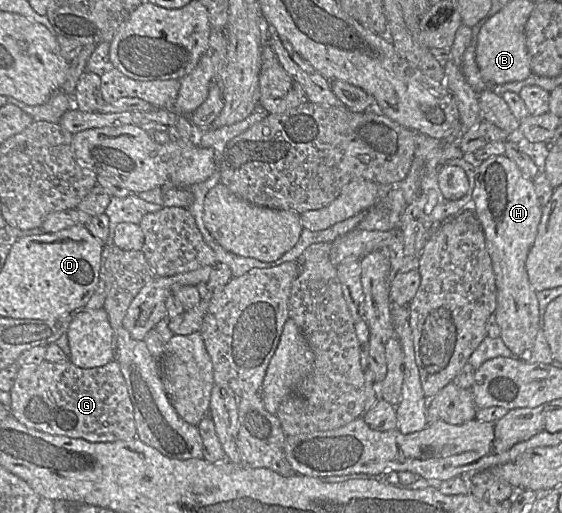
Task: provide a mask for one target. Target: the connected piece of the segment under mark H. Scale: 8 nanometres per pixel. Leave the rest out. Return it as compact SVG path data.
M495 155L476 167L475 186L472 192L472 210L484 231L486 248L492 260L496 279L497 306L493 313L500 327L500 338L515 357L525 357L541 330L541 315L537 292L530 284L526 271L526 259L537 235L542 216L542 205L531 179L526 178L517 164L504 155Z

